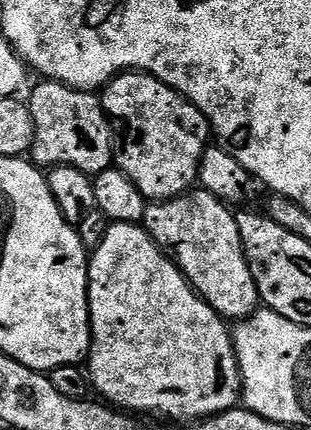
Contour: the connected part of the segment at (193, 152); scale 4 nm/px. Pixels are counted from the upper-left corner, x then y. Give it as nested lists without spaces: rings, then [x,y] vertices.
[[[137,71],[118,74],[101,90],[100,100],[106,116],[122,128],[116,167],[140,187],[140,195],[157,203],[191,192],[198,180],[200,159],[212,141],[204,114],[151,73]]]

